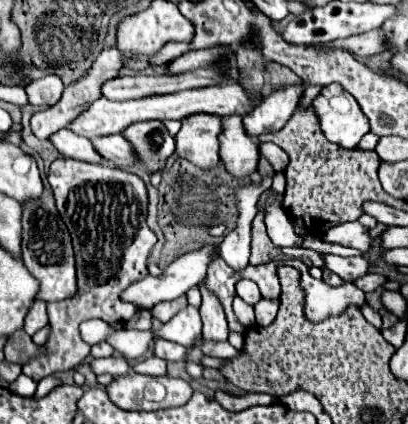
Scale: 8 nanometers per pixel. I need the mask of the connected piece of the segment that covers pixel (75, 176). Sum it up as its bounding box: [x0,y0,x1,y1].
[23,158,157,382]

